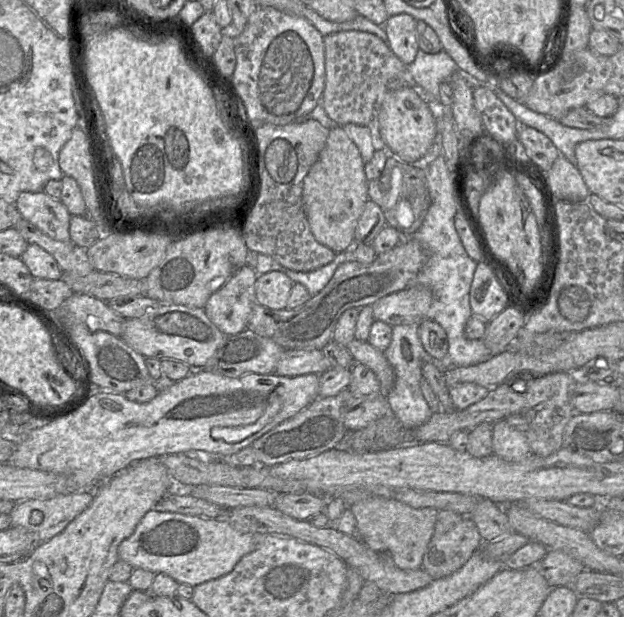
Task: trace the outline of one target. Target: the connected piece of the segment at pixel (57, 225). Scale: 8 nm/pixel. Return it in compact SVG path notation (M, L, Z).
M45 191L21 192L16 203L23 219L26 219L52 239L70 241L71 214L61 202Z

